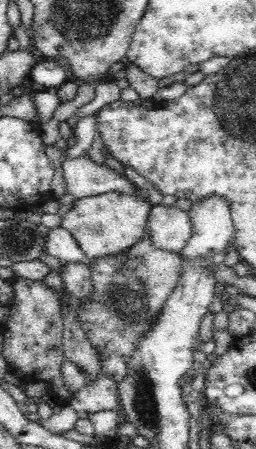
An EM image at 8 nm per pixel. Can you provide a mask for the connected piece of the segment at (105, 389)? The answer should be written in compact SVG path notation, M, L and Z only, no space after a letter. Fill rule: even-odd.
M106 373L100 374L89 383L87 382L77 393L76 398L69 404L76 412L98 413L99 410L114 410L122 423L123 412L118 410L119 390L116 379Z

